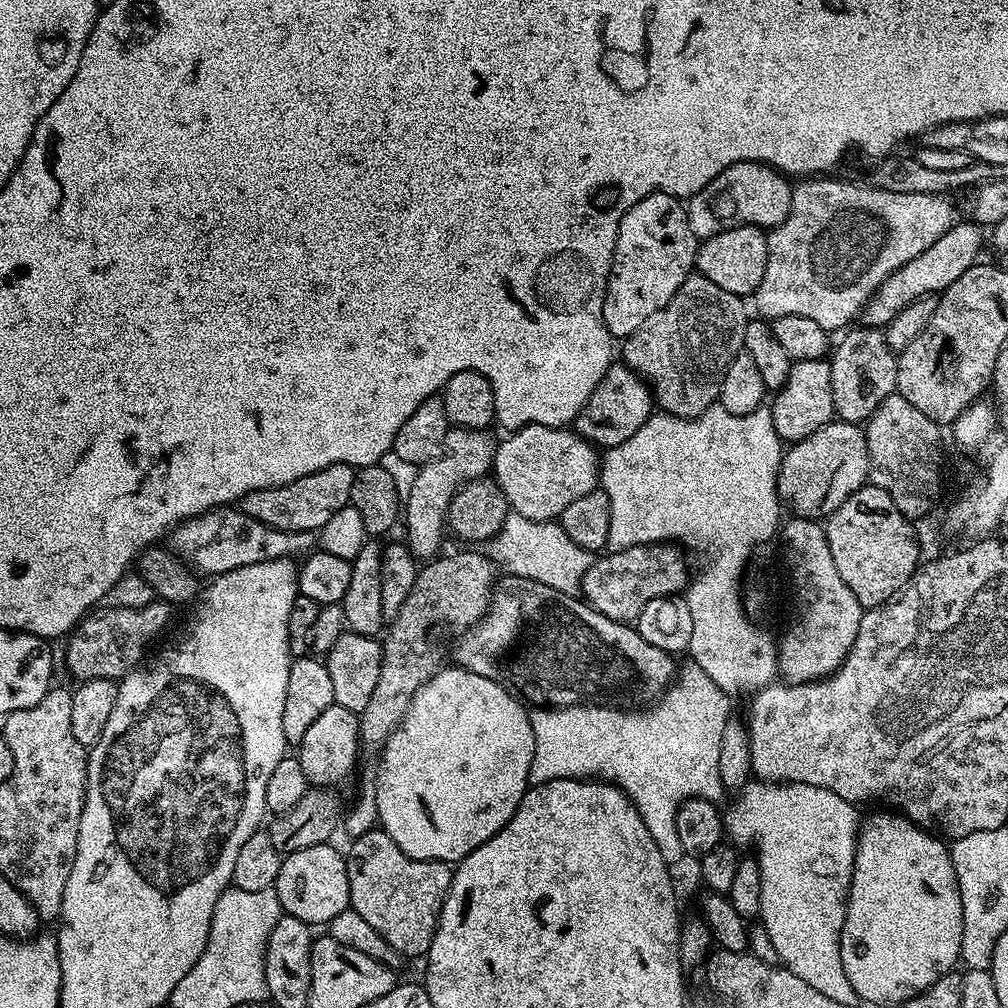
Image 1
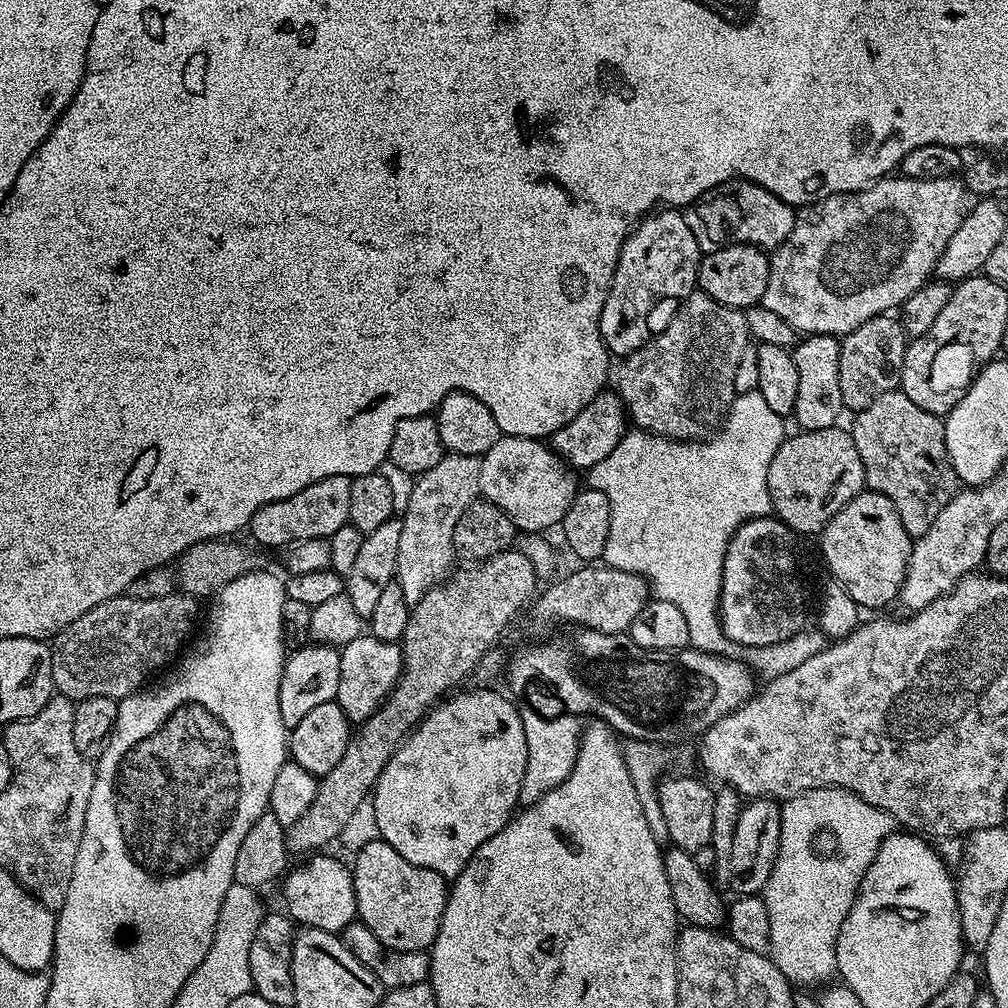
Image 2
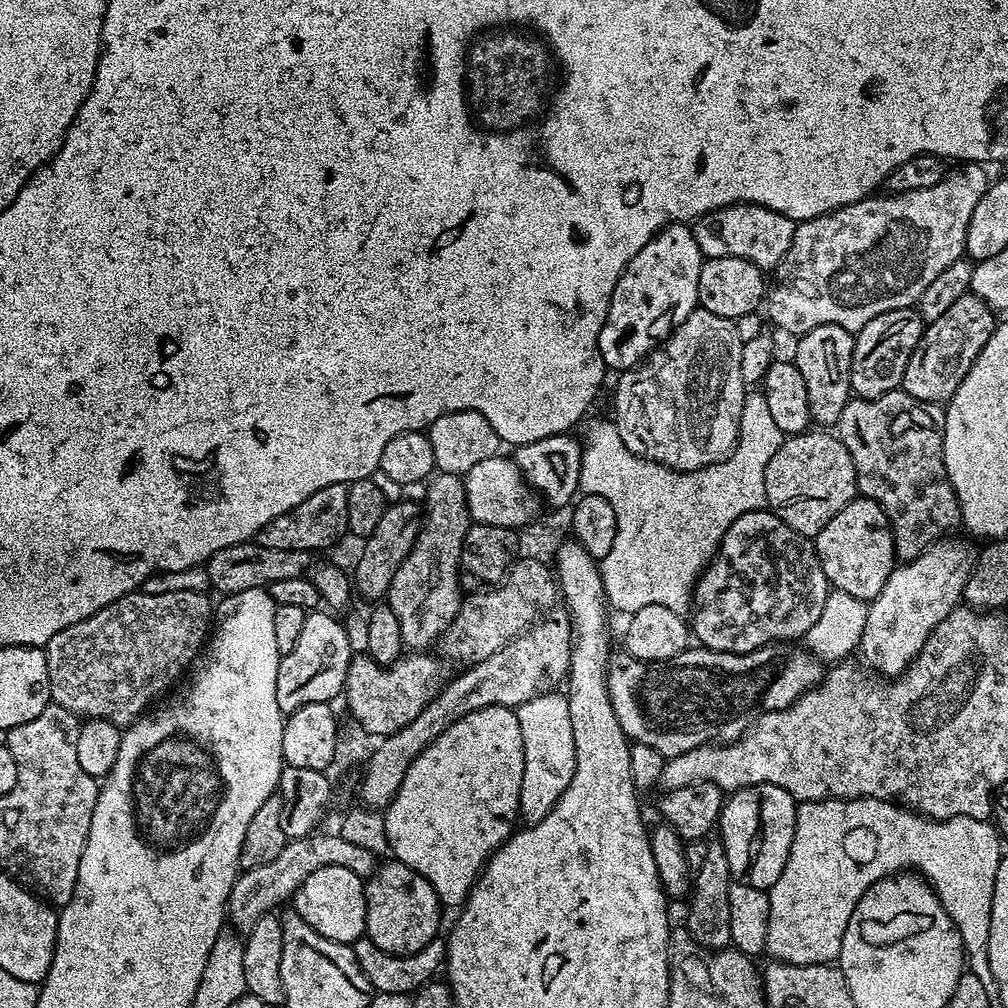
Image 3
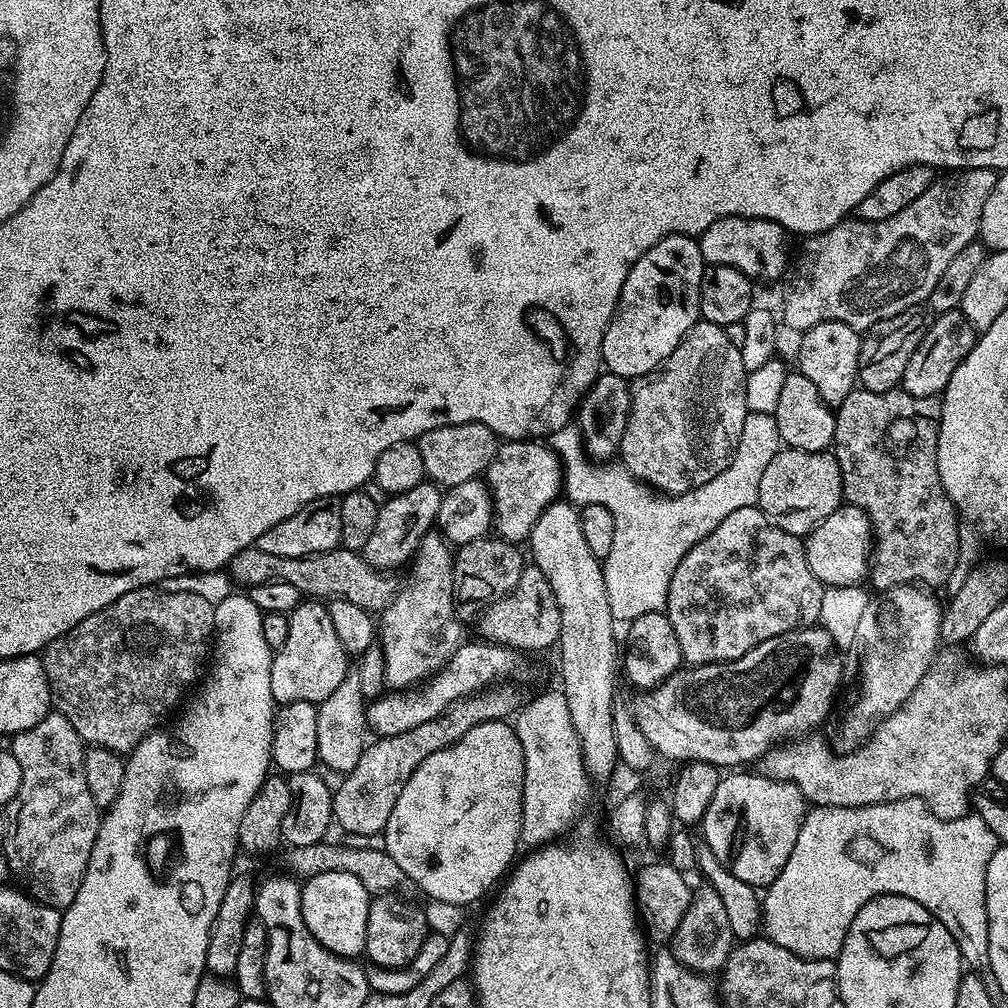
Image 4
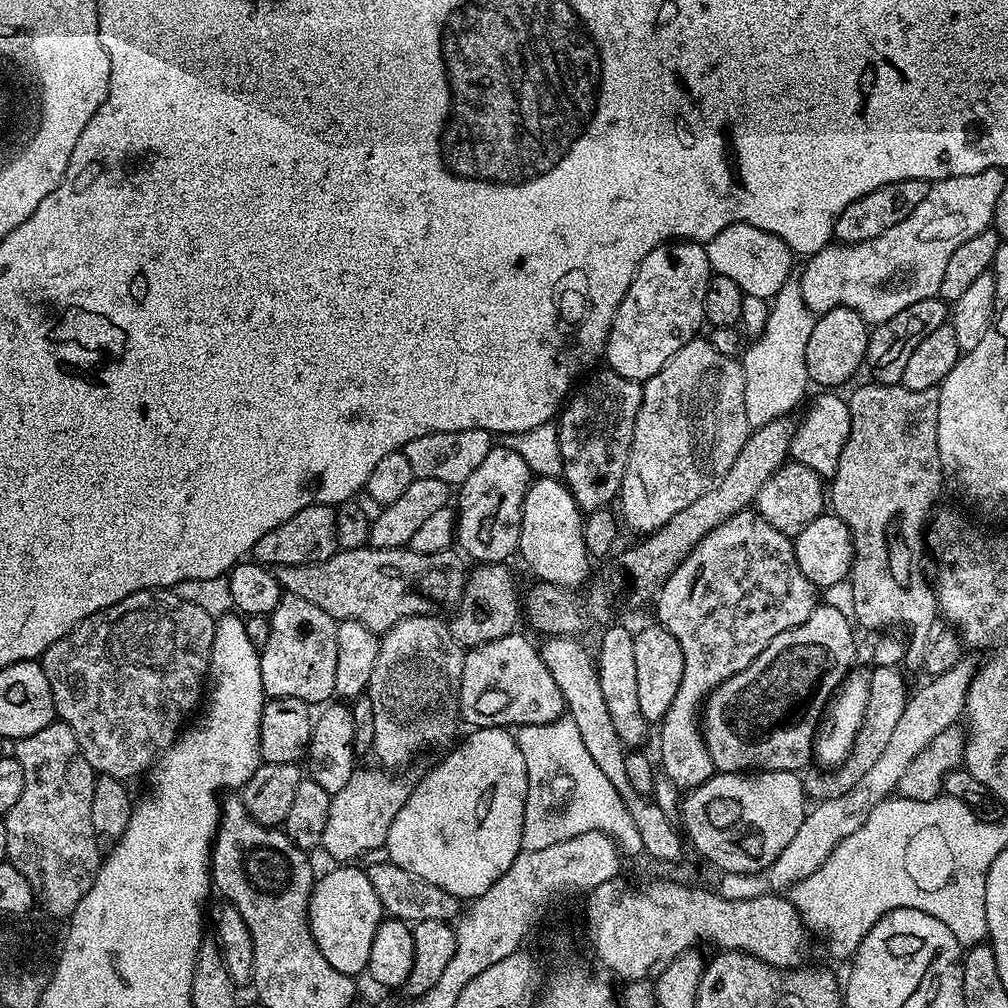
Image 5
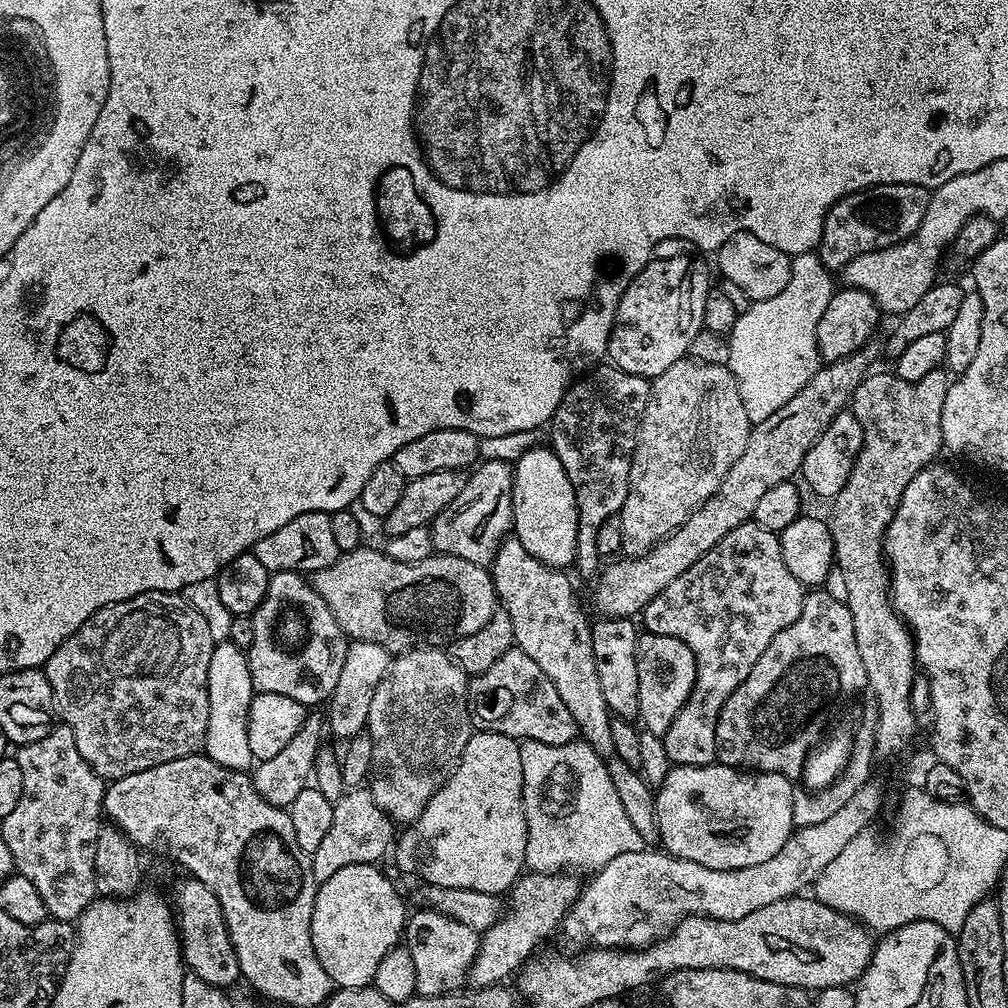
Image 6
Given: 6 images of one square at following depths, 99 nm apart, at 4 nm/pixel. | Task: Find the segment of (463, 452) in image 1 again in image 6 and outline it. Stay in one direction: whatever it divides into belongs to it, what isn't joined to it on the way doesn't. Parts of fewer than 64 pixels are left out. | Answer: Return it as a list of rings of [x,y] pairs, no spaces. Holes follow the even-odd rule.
[[[417,646],[399,653],[389,663],[388,673],[378,682],[374,698],[370,698],[366,729],[370,742],[374,742],[370,791],[381,810],[400,826],[411,825],[418,814],[422,814],[426,802],[430,802],[432,795],[448,781],[474,731],[468,710],[470,677],[442,649],[440,646]]]

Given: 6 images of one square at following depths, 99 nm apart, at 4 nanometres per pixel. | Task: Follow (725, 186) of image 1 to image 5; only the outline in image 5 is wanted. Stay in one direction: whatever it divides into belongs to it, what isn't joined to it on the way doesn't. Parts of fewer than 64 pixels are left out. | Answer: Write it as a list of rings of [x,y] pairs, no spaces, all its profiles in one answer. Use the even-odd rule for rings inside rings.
[[[749,224],[726,226],[718,234],[714,234],[712,240],[707,241],[706,247],[708,249],[708,267],[715,275],[730,278],[730,282],[736,283],[745,295],[753,295],[767,302],[779,294],[783,284],[794,272],[792,270],[794,254],[788,249],[786,242],[782,242],[782,238],[778,238],[766,230],[758,230],[758,226],[750,226]]]

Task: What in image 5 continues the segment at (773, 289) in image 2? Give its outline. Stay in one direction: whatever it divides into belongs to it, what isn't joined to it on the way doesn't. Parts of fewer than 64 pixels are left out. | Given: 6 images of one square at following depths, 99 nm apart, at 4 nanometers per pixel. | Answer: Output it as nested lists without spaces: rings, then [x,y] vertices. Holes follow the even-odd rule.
[[[998,168],[937,180],[929,187],[926,198],[898,226],[890,226],[886,234],[857,244],[828,244],[807,257],[808,265],[804,273],[799,273],[804,303],[813,314],[849,308],[875,326],[894,318],[894,314],[902,314],[914,302],[936,296],[954,250],[966,238],[993,227],[998,194],[1002,194],[1005,183],[1005,173]]]

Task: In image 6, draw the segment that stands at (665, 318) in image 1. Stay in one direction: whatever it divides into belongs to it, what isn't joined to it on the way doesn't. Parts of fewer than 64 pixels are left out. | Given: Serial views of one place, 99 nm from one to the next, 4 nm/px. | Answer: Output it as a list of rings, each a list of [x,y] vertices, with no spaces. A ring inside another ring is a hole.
[[[685,358],[674,362],[674,366],[670,366],[670,370],[662,370],[662,374],[651,377],[646,410],[640,416],[640,429],[636,435],[636,449],[632,455],[630,486],[626,494],[626,502],[618,514],[622,518],[622,534],[624,535],[622,538],[622,552],[625,557],[646,555],[659,540],[663,540],[665,536],[670,535],[675,528],[681,528],[692,517],[694,510],[701,508],[718,491],[726,478],[726,474],[730,474],[730,466],[734,466],[734,462],[738,462],[738,458],[742,458],[742,450],[746,450],[746,442],[752,433],[752,426],[753,424],[746,416],[745,407],[742,406],[738,382],[731,370],[723,364],[707,364],[706,362]]]

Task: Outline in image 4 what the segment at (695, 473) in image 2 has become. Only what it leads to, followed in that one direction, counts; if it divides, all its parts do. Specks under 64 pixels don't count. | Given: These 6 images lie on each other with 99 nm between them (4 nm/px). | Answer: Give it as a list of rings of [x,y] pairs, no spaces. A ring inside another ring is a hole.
[[[749,411],[746,426],[742,426],[742,438],[726,470],[710,478],[710,482],[689,492],[683,492],[680,496],[661,494],[649,488],[647,484],[637,480],[635,474],[622,462],[593,462],[585,453],[580,429],[575,423],[570,422],[552,433],[550,447],[564,468],[563,495],[577,506],[597,504],[606,506],[606,510],[614,514],[614,547],[610,549],[608,557],[602,561],[606,598],[610,602],[613,621],[631,622],[634,618],[642,618],[642,614],[659,612],[665,607],[671,576],[678,569],[683,556],[695,544],[702,542],[702,538],[706,538],[706,534],[710,534],[710,530],[714,530],[714,526],[718,526],[722,518],[734,514],[734,510],[751,508],[756,504],[758,482],[762,482],[762,473],[765,472],[766,465],[774,459],[774,454],[780,452],[782,441],[778,434],[778,422],[773,413]]]

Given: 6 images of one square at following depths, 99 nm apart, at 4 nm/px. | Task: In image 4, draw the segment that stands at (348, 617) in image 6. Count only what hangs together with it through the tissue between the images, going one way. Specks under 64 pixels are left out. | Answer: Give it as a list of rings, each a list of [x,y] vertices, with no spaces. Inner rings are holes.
[[[253,546],[234,554],[226,571],[232,577],[233,585],[244,584],[245,589],[260,586],[262,582],[287,582],[297,588],[301,597],[349,600],[354,602],[354,606],[362,606],[373,614],[383,613],[398,591],[398,583],[392,577],[395,575],[385,574],[381,569],[370,566],[359,551],[343,546],[302,558],[277,558],[276,555],[266,554]]]

